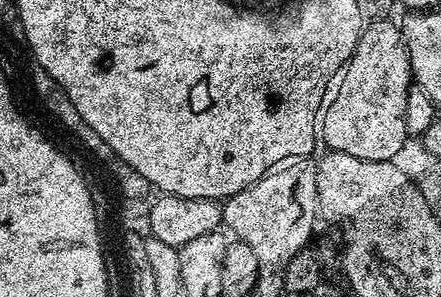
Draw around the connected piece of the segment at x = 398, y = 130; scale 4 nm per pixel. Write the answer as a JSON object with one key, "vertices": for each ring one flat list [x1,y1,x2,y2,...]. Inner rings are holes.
{"vertices":[[374,19,363,28,360,43,356,43,356,51,352,59,340,74,340,80,337,82,338,90,336,85,318,109,316,133,321,144,322,141,326,144,327,150,344,155,356,155,356,159,393,161,399,156,397,153,405,147,406,141,408,142,404,115,408,111,408,91,412,84,410,60,401,28,395,22,393,25,388,20]]}

